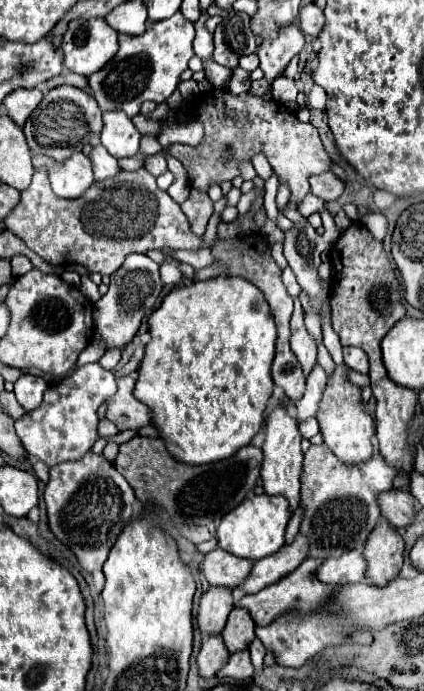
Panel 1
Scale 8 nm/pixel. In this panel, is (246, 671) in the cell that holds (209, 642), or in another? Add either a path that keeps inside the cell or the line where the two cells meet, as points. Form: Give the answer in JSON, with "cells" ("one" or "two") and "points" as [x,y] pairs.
{"cells":"two","points":[[216,676],[216,673],[224,665],[226,665],[231,654]]}

